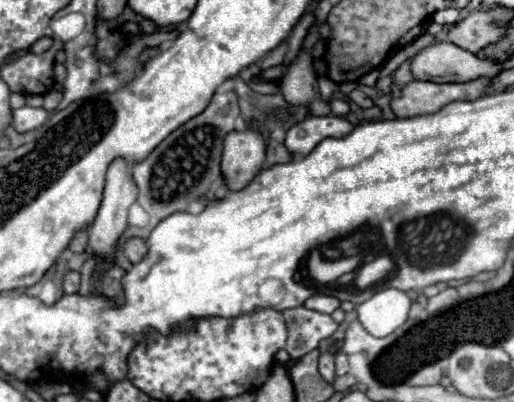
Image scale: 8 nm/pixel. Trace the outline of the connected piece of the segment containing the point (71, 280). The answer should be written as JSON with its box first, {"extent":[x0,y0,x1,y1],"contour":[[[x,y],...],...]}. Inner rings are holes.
{"extent":[62,271,80,293],"contour":[[[66,271],[62,277],[62,287],[64,287],[64,293],[76,293],[80,287],[80,273]]]}

